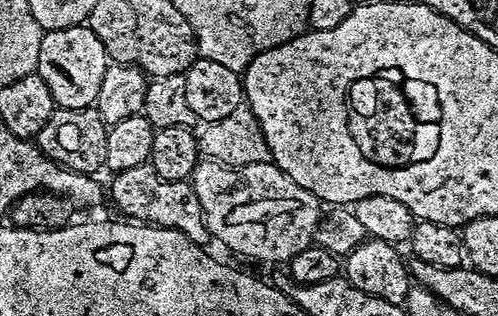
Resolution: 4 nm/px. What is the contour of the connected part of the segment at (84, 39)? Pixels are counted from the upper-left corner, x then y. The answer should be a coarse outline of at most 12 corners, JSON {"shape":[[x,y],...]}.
{"shape":[[85,23],[50,29],[37,75],[62,109],[95,106],[110,58]]}

